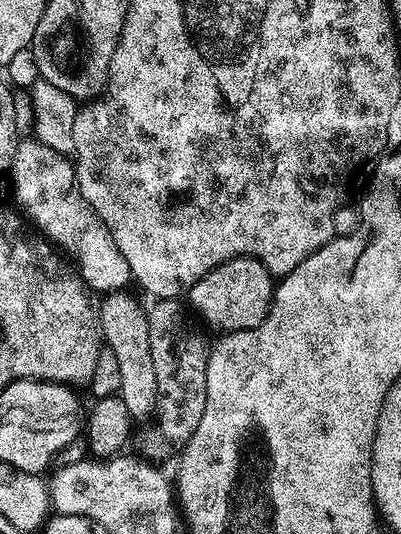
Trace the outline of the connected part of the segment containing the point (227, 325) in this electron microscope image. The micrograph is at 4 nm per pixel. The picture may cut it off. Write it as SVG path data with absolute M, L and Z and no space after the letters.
M234 258L218 265L188 292L189 305L219 333L254 330L263 322L273 298L274 278L257 258Z

